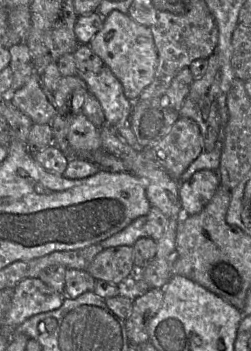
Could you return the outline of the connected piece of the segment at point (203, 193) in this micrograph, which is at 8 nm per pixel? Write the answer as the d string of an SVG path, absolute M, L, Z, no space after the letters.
M212 170L197 171L190 179L180 183L179 197L184 216L200 213L216 194L219 185L219 175Z

